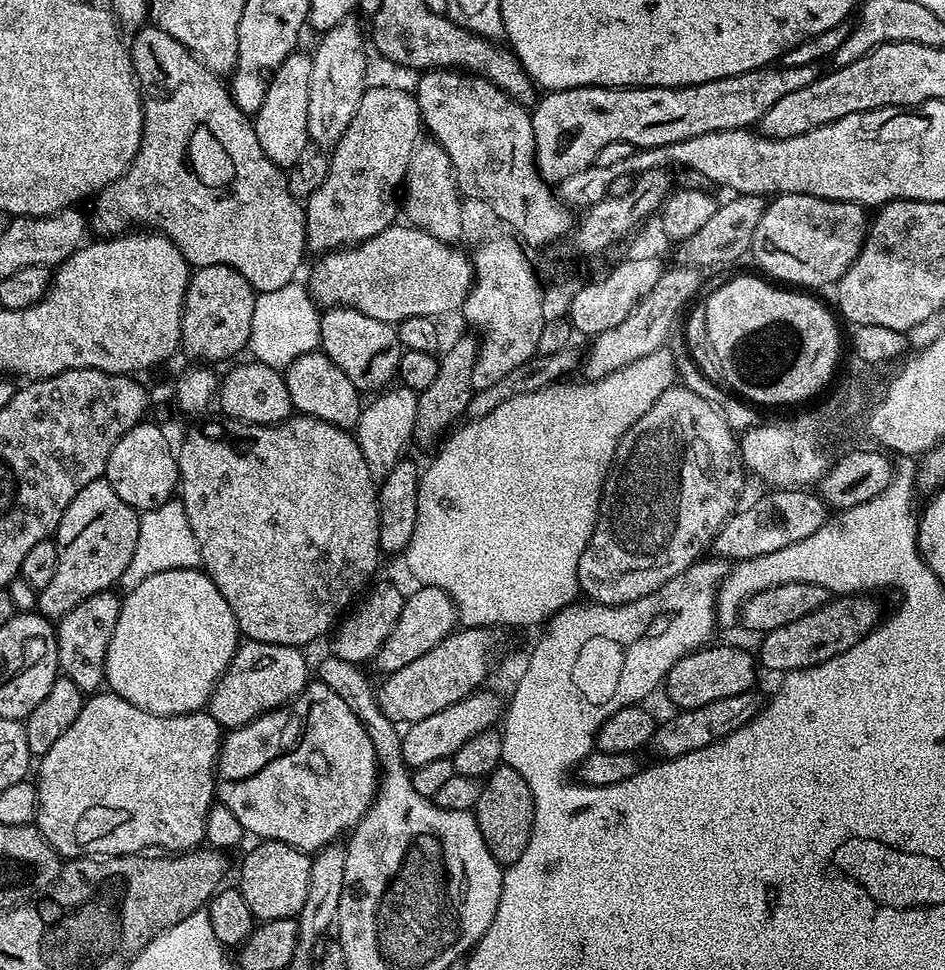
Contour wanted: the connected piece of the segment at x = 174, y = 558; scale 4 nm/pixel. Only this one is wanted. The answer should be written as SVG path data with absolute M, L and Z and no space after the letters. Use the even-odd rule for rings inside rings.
M173 498L154 510L139 515L139 534L135 547L135 556L130 565L126 566L120 579L119 587L123 591L138 586L151 574L162 573L164 570L190 569L201 565L201 551L198 550L197 538L190 529L186 518L184 504Z

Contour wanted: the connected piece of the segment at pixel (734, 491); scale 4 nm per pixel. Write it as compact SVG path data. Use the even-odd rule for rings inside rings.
M673 386L670 390L666 390L666 394L662 394L662 398L658 398L658 402L654 402L654 406L650 406L650 410L646 410L646 414L642 414L642 418L638 418L638 422L634 422L634 426L630 426L628 433L620 440L614 467L608 473L608 479L604 481L604 492L600 496L600 509L596 515L596 525L592 531L592 537L578 561L579 591L584 596L588 595L585 597L593 604L619 605L634 602L635 599L658 590L666 582L678 578L678 574L682 574L682 570L686 570L691 564L701 559L707 553L704 552L707 548L709 551L713 547L721 526L732 516L733 512L737 511L738 505L741 503L741 501L739 502L740 495L744 492L744 476L746 477L746 469L740 462L737 437L732 428L726 426L722 414L718 414L718 410L714 410L714 406L710 406L710 402L706 402L706 398L698 398L698 394L694 394L694 390L686 390L683 386Z

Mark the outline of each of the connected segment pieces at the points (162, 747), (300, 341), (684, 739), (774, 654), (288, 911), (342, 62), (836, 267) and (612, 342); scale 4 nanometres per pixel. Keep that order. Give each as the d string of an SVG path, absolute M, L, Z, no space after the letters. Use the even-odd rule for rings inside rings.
M100 690L89 695L82 706L82 714L74 718L70 730L46 750L44 756L39 757L40 773L34 776L34 783L38 790L38 814L35 827L52 843L52 847L64 858L79 858L82 856L135 856L145 850L163 850L168 854L191 852L193 848L199 848L205 843L204 831L206 830L206 818L214 803L216 795L216 759L220 753L222 729L218 722L207 710L187 712L177 716L159 716L150 714L146 710L138 710L126 698L115 696L111 690Z
M293 282L278 290L261 292L254 302L254 319L250 322L247 351L257 364L287 370L302 354L317 351L320 346L322 312L303 283Z
M749 690L742 694L730 694L730 698L718 698L718 702L706 702L706 706L685 708L677 711L668 721L657 723L650 741L650 748L660 755L660 758L671 758L690 754L694 750L702 750L730 734L734 730L742 730L746 722L750 722L759 714L762 699L756 690Z
M844 594L829 599L818 610L790 622L790 626L778 626L778 630L763 633L758 652L758 664L761 669L783 674L818 666L846 650L850 650L862 637L867 636L877 624L881 623L880 608L868 594Z
M265 840L257 843L257 845L257 848L252 848L245 854L244 861L240 864L240 881L238 881L238 887L242 898L246 898L246 906L250 906L253 917L260 922L266 920L290 920L299 916L302 910L302 902L306 902L306 886L310 886L310 866L312 862L309 853L300 852L294 846L290 846L286 842L278 842L277 840Z
M355 19L343 20L338 26L319 37L320 45L316 52L311 53L312 69L310 70L310 114L308 115L308 138L313 145L316 144L325 150L331 149L342 138L346 126L350 126L350 118L358 110L358 102L364 97L366 83L364 75L368 72L368 52L364 49L366 36L360 33L360 28L355 24Z
M789 192L777 195L765 207L762 222L754 230L751 259L756 259L773 281L788 286L816 290L812 288L835 285L856 261L868 234L870 216L864 212L867 212L865 205L849 200L827 200Z
M695 266L679 267L669 267L664 271L654 290L650 290L650 294L646 294L646 298L642 298L642 302L638 302L638 306L630 310L630 314L626 314L626 319L619 326L595 336L591 341L592 349L586 352L582 360L582 372L585 372L588 380L606 378L612 372L622 370L622 366L630 366L630 362L646 358L646 354L654 354L654 350L667 345L670 330L677 327L682 313L693 303L691 300L700 288L702 276L701 269Z

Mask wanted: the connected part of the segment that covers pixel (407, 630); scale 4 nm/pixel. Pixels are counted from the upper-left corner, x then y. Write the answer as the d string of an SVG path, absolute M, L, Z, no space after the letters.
M427 586L417 589L417 592L407 593L396 625L374 656L374 664L381 668L381 673L397 672L402 670L402 666L410 666L414 658L422 658L426 650L434 650L434 646L457 627L456 603L445 592Z

